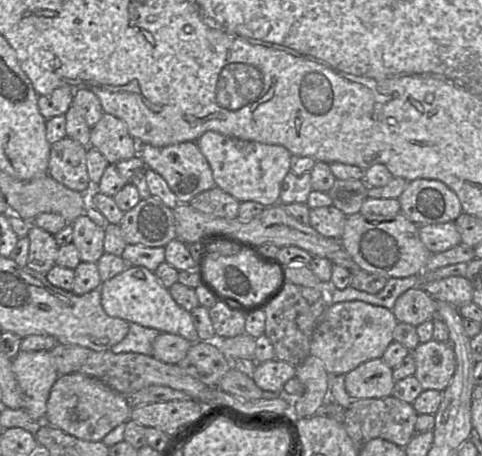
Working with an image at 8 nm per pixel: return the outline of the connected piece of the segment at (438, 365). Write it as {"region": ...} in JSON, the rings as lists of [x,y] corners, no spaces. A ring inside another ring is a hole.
{"region":[[[449,341],[420,343],[413,354],[416,363],[414,376],[422,388],[443,392],[456,371],[455,352]]]}

